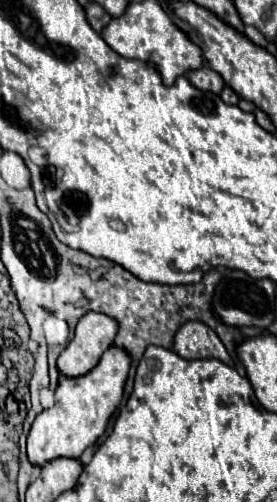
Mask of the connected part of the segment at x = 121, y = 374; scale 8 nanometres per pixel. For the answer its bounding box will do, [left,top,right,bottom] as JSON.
[27,346,131,466]

